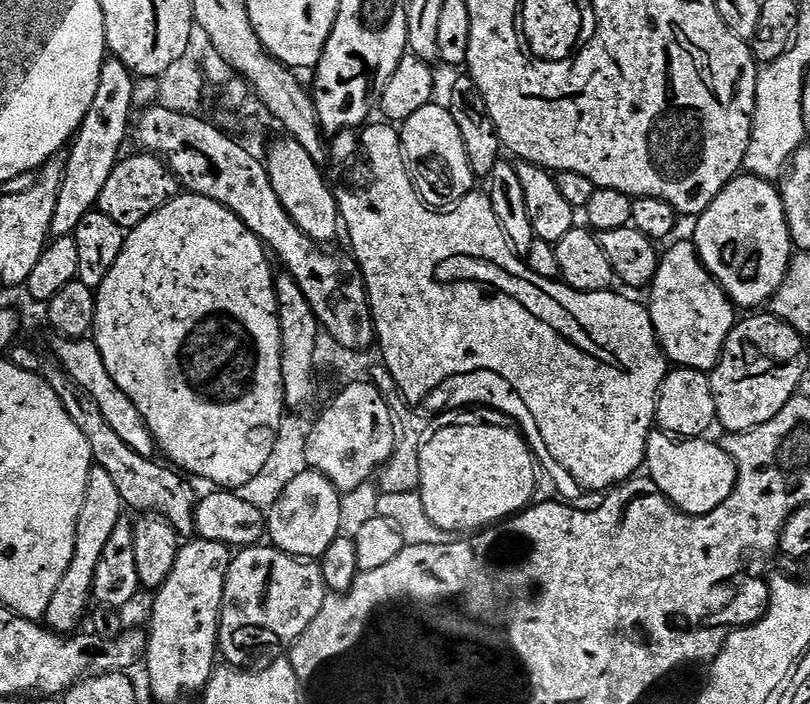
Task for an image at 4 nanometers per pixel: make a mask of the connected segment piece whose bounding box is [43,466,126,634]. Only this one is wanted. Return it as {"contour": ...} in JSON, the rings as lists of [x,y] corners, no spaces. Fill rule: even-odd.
{"contour":[[[93,467],[86,486],[86,498],[82,502],[82,514],[78,514],[72,561],[66,574],[62,574],[62,582],[58,582],[58,590],[54,590],[54,598],[50,598],[50,606],[44,611],[43,619],[51,631],[57,634],[72,634],[79,629],[76,627],[86,620],[90,612],[88,603],[91,605],[94,600],[92,587],[98,562],[102,562],[102,550],[106,550],[110,534],[114,534],[114,530],[122,522],[123,516],[120,515],[123,512],[126,512],[124,499],[122,494],[118,494],[118,486],[114,486],[110,474],[106,474],[102,467]]]}

